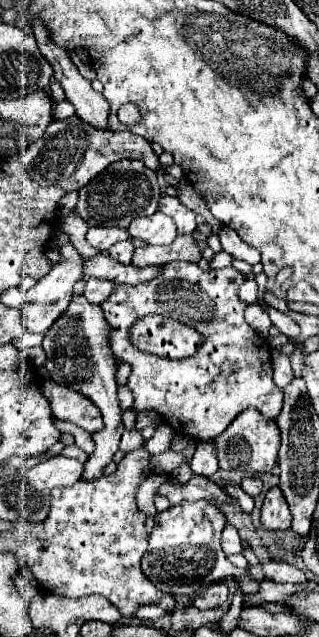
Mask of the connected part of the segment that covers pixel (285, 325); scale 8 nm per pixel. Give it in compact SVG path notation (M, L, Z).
M260 301L259 304L262 309L268 313L272 323L276 325L282 333L286 333L286 335L290 335L290 337L298 337L298 335L300 335L300 327L298 327L288 315L271 307L266 302L262 303L262 301Z

